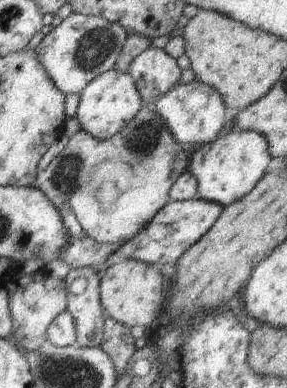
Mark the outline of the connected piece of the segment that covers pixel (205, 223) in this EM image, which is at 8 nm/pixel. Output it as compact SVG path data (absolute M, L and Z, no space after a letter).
M184 200L169 201L150 219L150 223L143 227L126 244L116 249L116 252L110 256L110 264L117 260L142 261L153 266L158 263L162 265L175 266L180 256L192 247L194 243L204 235L214 222L218 219L222 206L206 200Z

